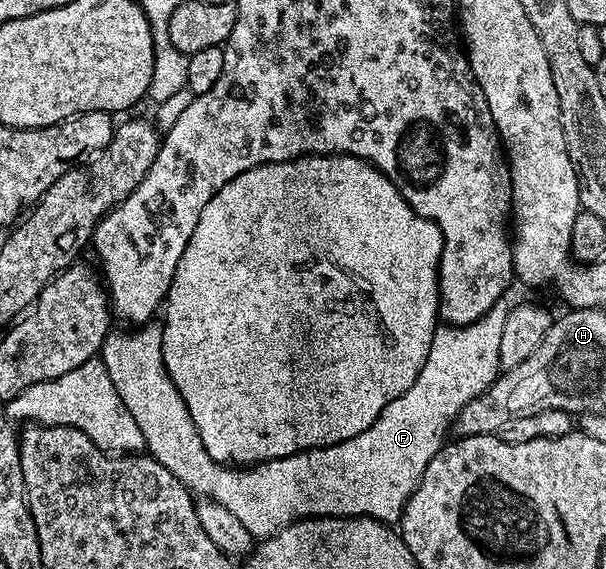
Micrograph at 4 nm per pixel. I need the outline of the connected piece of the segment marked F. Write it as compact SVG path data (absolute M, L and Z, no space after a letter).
M499 301L488 309L488 313L484 313L484 317L468 325L439 326L432 337L432 349L428 349L428 361L424 361L416 381L412 381L412 389L400 393L396 401L384 405L380 417L376 417L374 424L364 429L364 433L348 437L348 441L340 441L336 445L313 447L311 451L243 467L217 463L208 457L200 441L200 433L188 413L188 405L166 372L162 357L162 329L157 322L126 329L123 335L107 335L102 342L100 358L104 369L108 369L108 377L112 377L112 385L116 385L116 393L120 393L120 401L124 401L124 409L132 413L137 428L144 435L145 450L149 455L160 461L160 465L180 480L187 491L224 506L255 540L261 541L280 533L280 529L297 523L299 519L320 519L323 515L367 515L370 519L379 519L381 523L397 524L406 503L420 485L420 477L424 477L424 469L428 469L428 461L432 461L443 443L447 442L446 430L453 425L454 418L457 415L459 418L465 412L468 401L480 397L480 393L488 390L498 378L500 337L504 334L504 321L508 321L509 312L510 307Z

